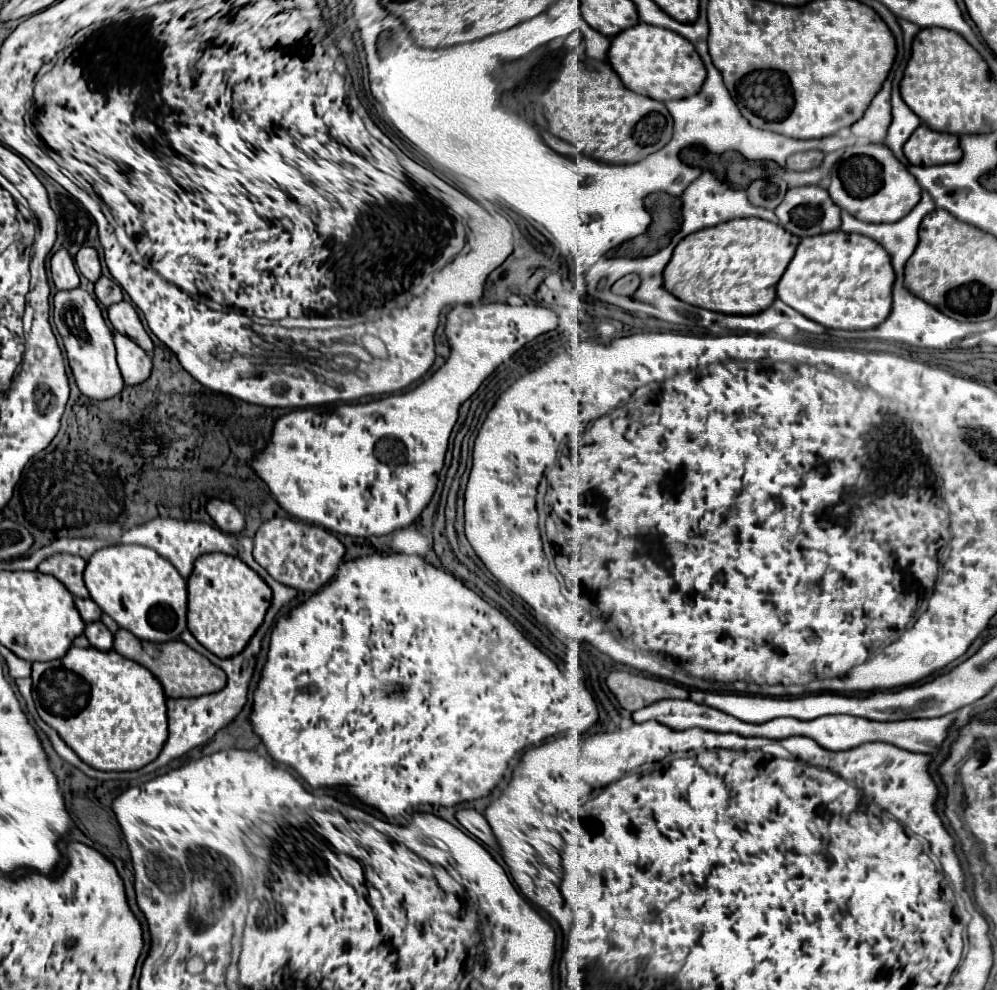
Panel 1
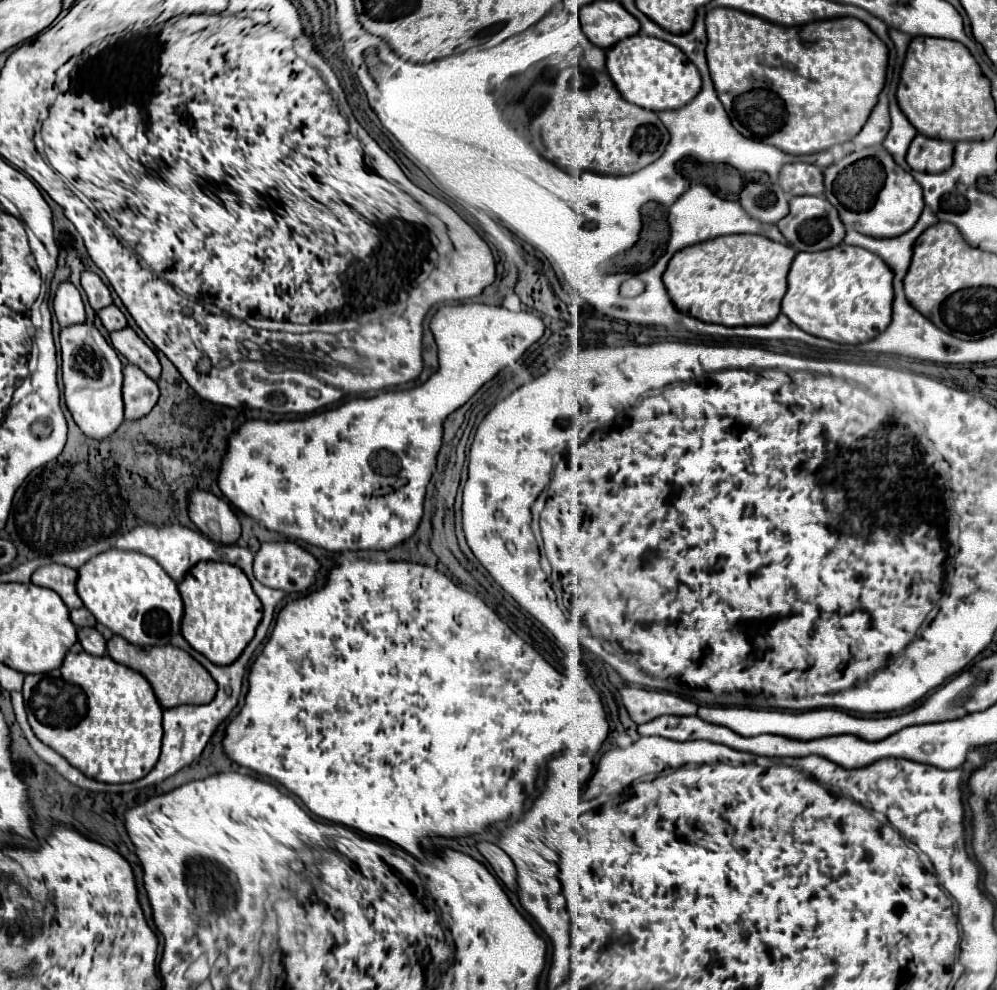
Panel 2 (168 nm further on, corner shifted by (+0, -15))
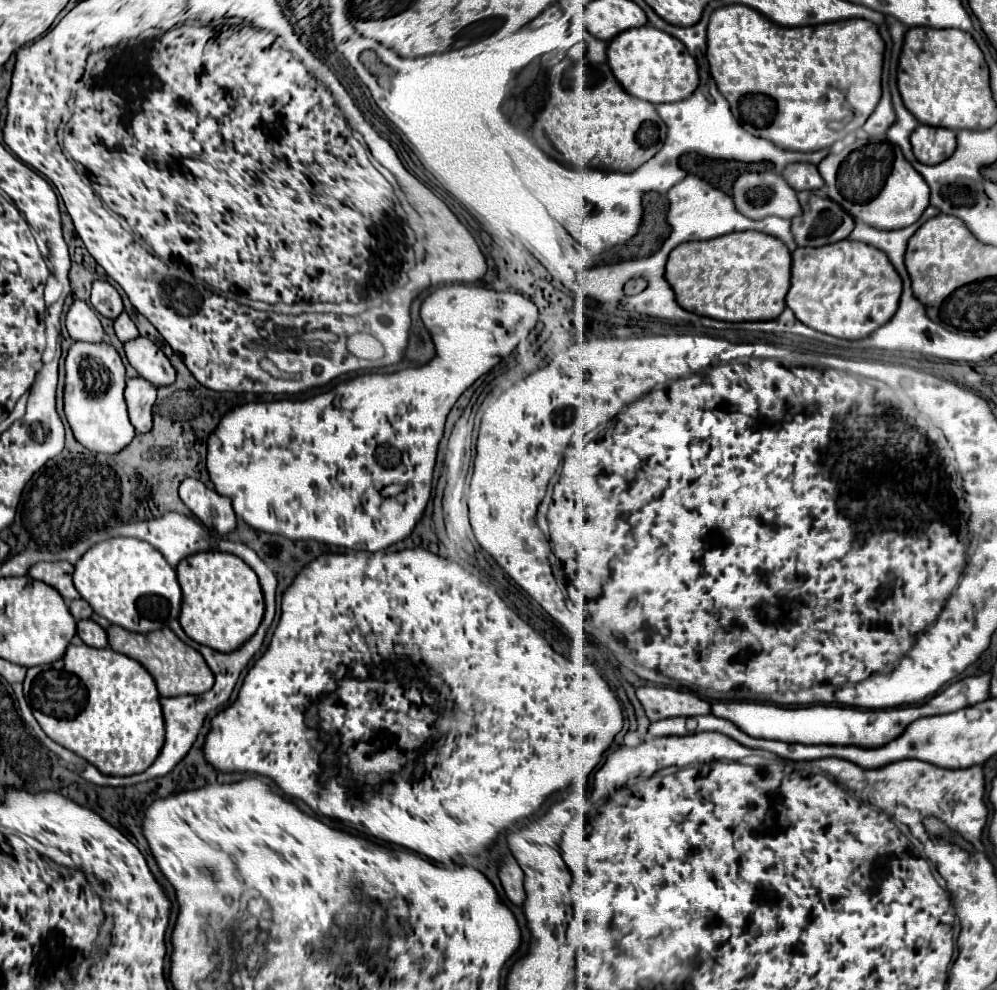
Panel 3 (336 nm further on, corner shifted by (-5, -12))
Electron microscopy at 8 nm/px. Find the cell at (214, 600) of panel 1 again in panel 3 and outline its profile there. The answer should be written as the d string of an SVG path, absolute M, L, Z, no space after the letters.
M210 550L188 556L176 568L184 592L180 624L198 644L218 652L234 652L254 636L264 616L264 596L258 576L234 554Z

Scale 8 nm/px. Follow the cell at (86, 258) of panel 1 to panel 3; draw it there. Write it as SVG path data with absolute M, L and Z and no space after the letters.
M96 280L92 284L92 306L106 318L114 320L120 312L122 312L122 298L116 292L116 288L112 284L108 284L106 280Z

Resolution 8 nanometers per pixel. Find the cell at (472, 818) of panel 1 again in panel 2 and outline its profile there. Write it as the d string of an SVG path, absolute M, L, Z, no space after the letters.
M479 843L477 847L479 847L481 855L483 855L483 857L489 861L489 865L493 867L495 875L497 875L511 891L515 891L515 887L517 887L517 871L515 871L513 861L507 857L507 853L505 853L503 849L499 849L497 845L493 845L493 843Z

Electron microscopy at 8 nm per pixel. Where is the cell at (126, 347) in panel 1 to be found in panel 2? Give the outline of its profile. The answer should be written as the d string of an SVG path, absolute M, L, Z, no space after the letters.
M127 365L123 369L123 375L125 419L141 419L155 407L159 399L159 387L135 365Z

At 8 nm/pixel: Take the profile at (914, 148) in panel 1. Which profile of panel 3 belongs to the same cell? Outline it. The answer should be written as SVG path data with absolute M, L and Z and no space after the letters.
M918 126L910 138L914 156L922 164L940 164L956 150L956 132L946 128Z

